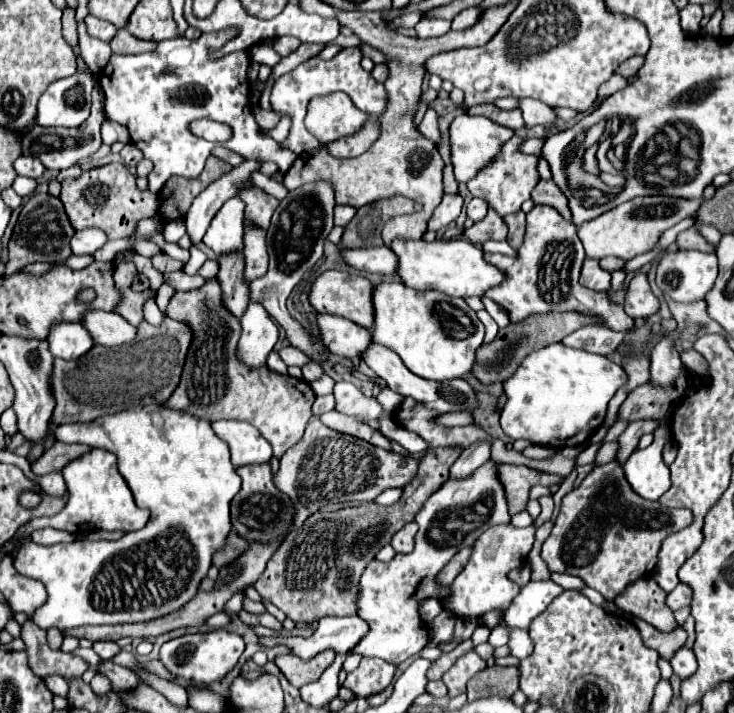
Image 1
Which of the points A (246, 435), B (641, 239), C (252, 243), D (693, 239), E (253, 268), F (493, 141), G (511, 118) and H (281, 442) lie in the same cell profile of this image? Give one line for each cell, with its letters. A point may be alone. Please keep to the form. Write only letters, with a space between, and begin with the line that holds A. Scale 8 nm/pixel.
A
B
C E
D
F
G
H

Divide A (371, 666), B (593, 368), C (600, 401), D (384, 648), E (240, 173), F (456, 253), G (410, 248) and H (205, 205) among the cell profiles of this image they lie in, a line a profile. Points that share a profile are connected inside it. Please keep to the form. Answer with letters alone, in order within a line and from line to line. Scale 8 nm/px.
A
B C
D
E H
F G

